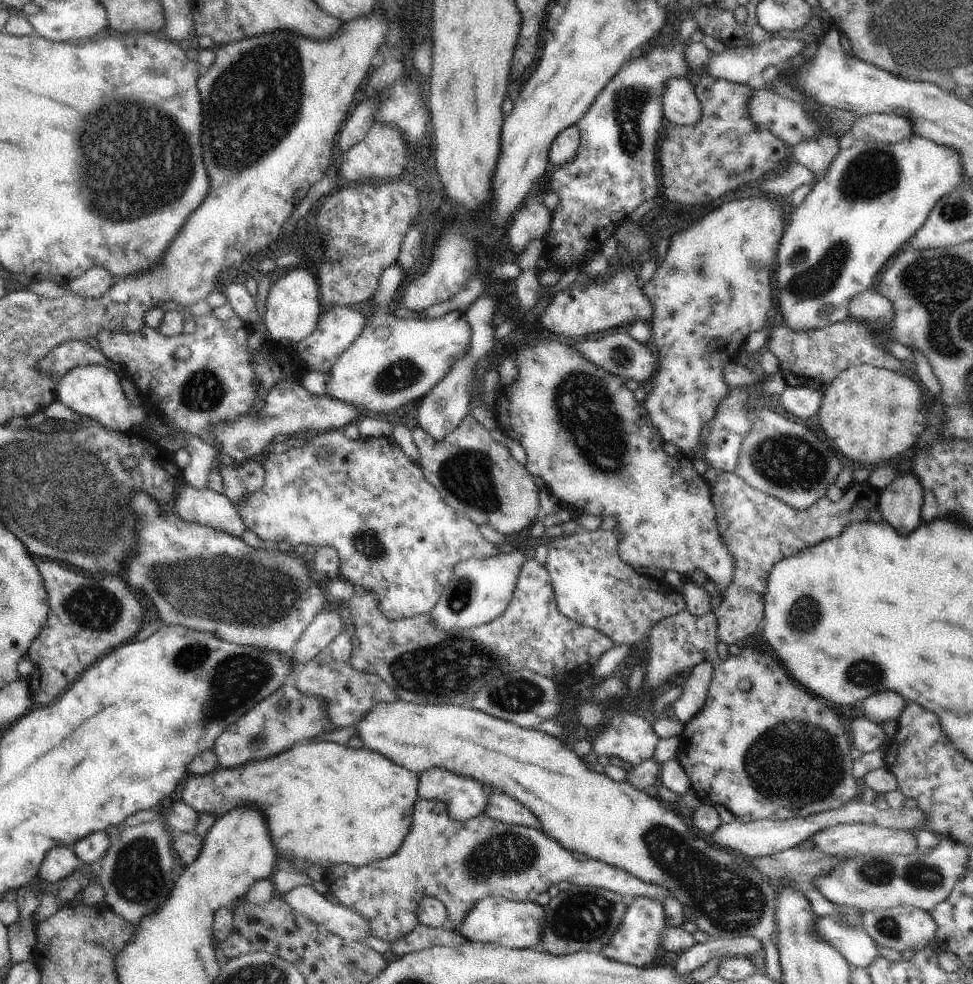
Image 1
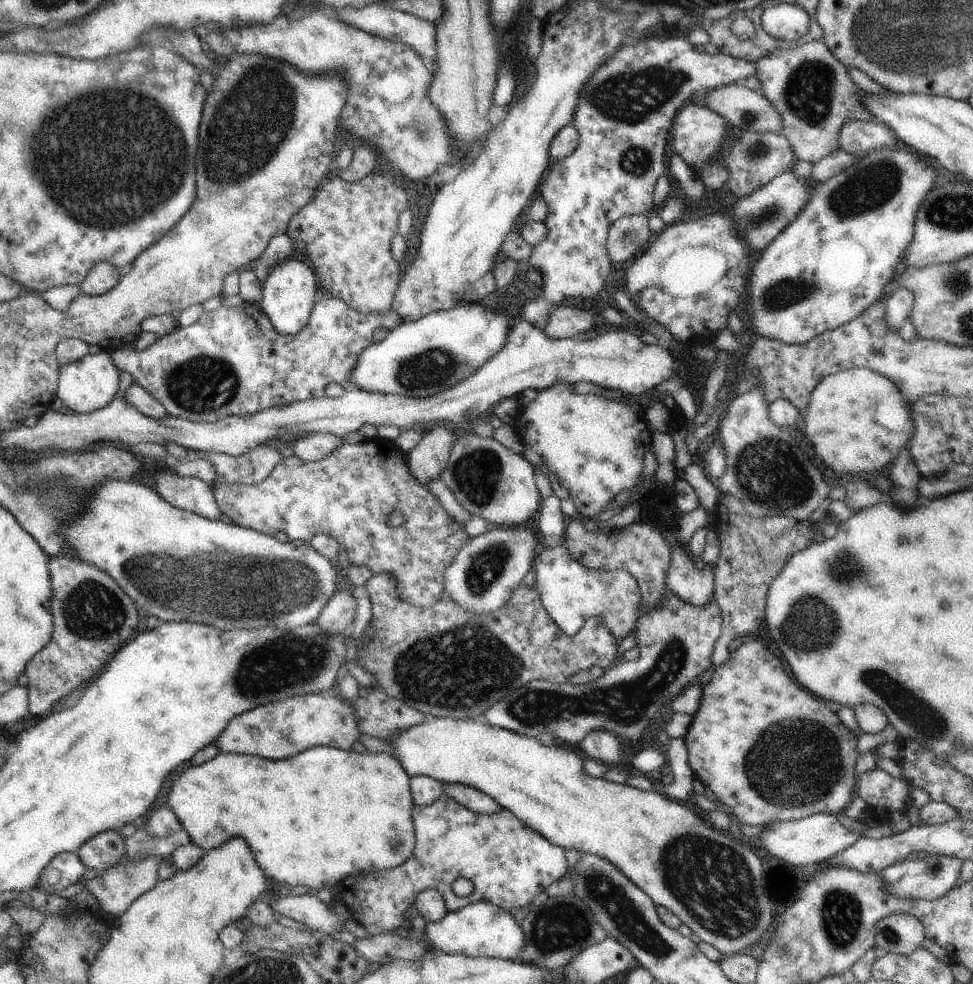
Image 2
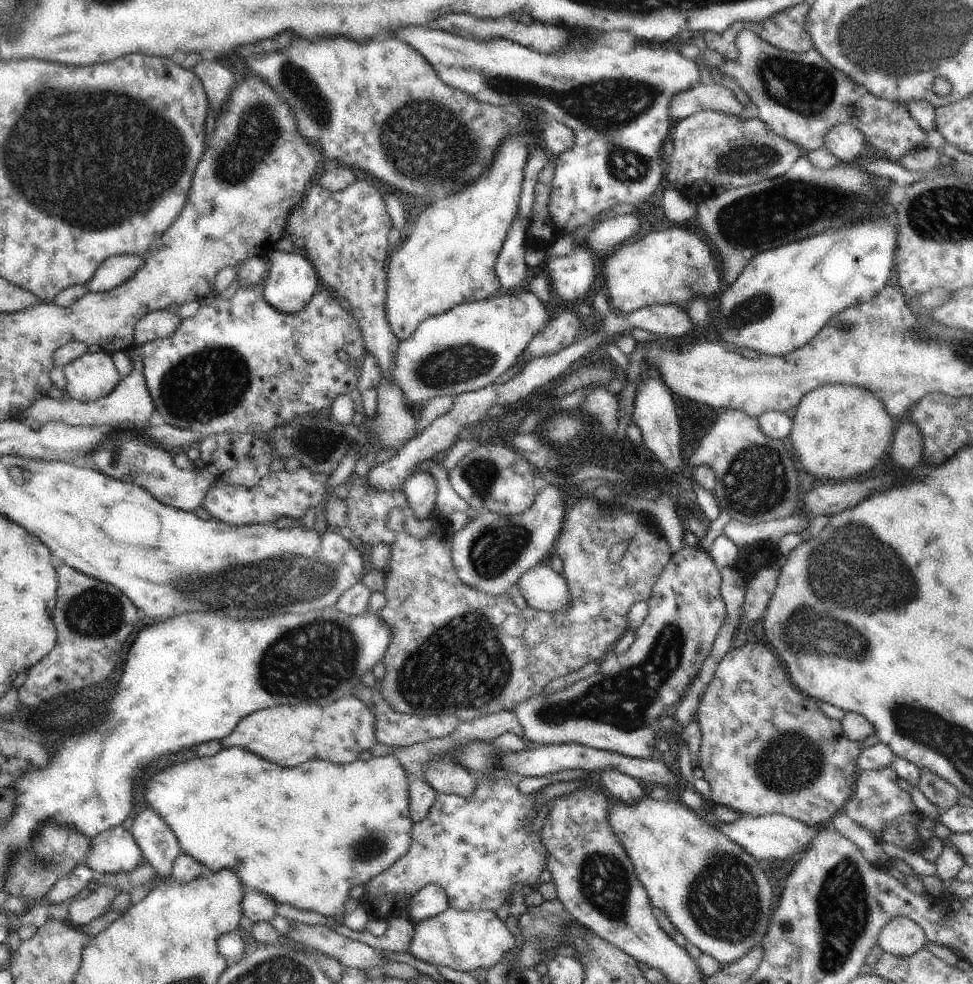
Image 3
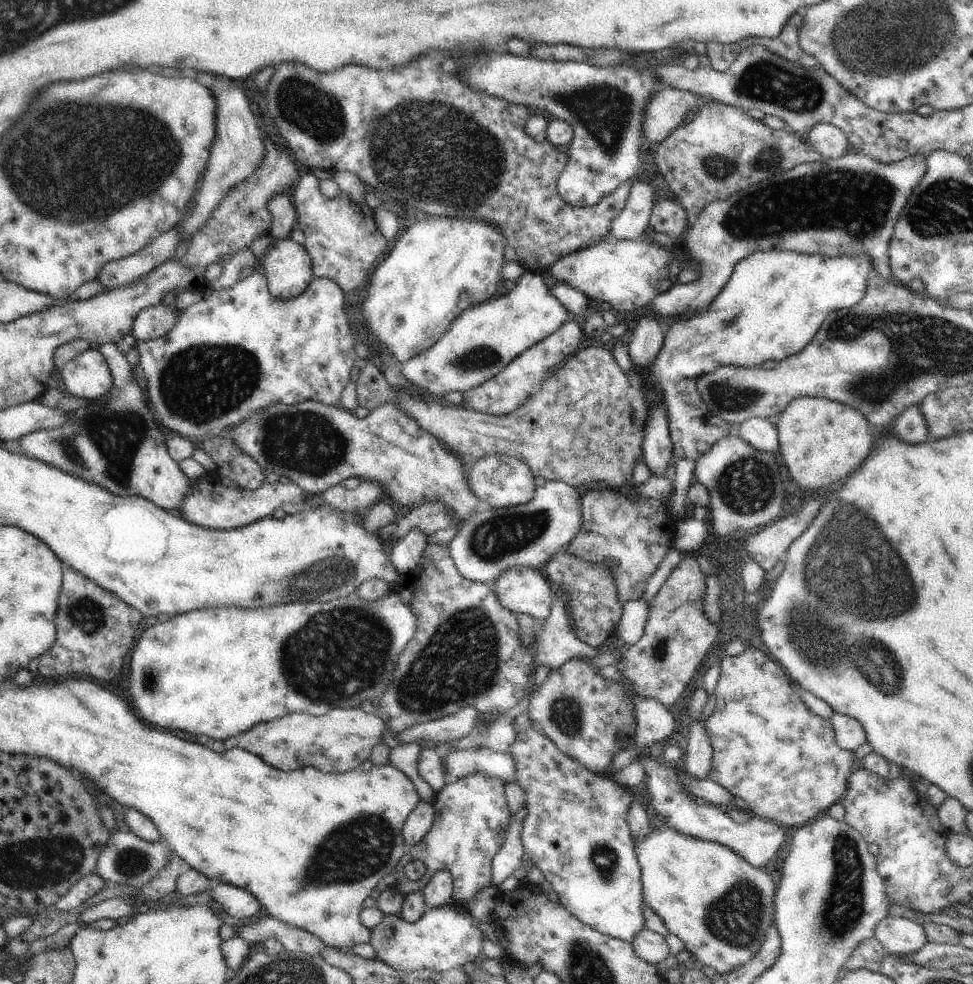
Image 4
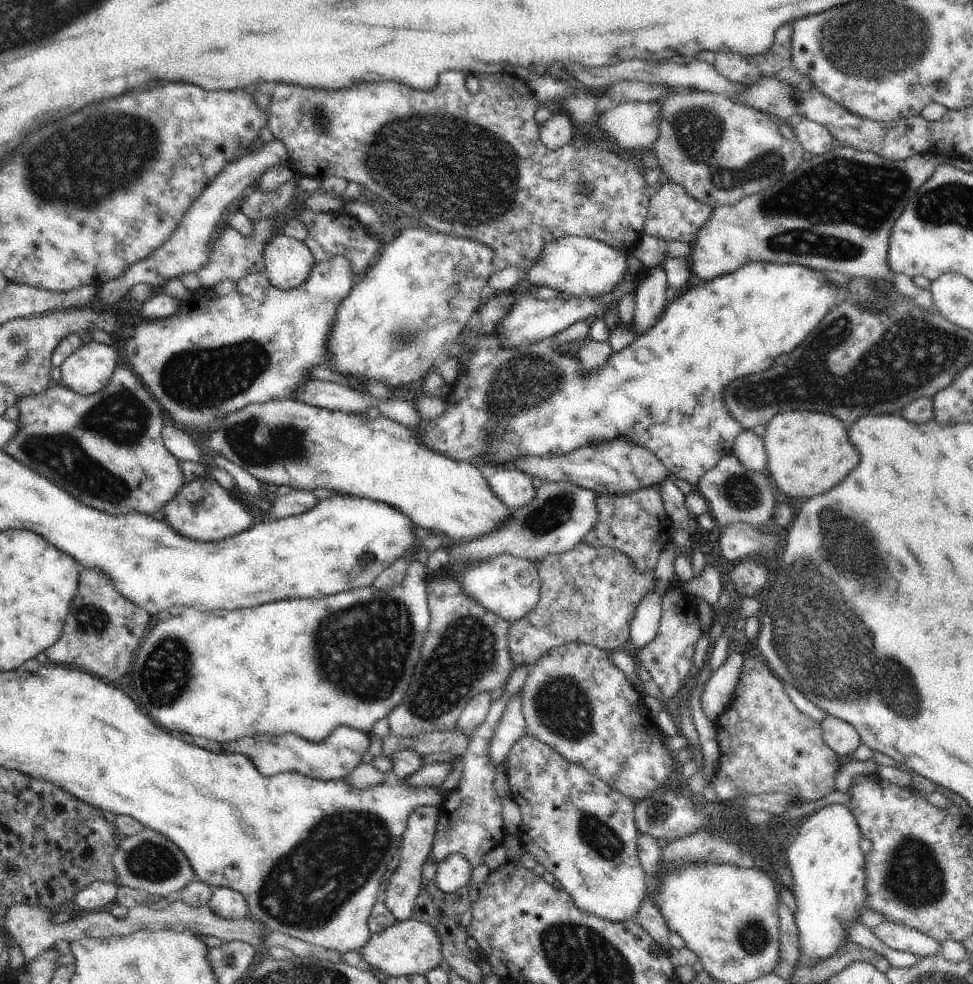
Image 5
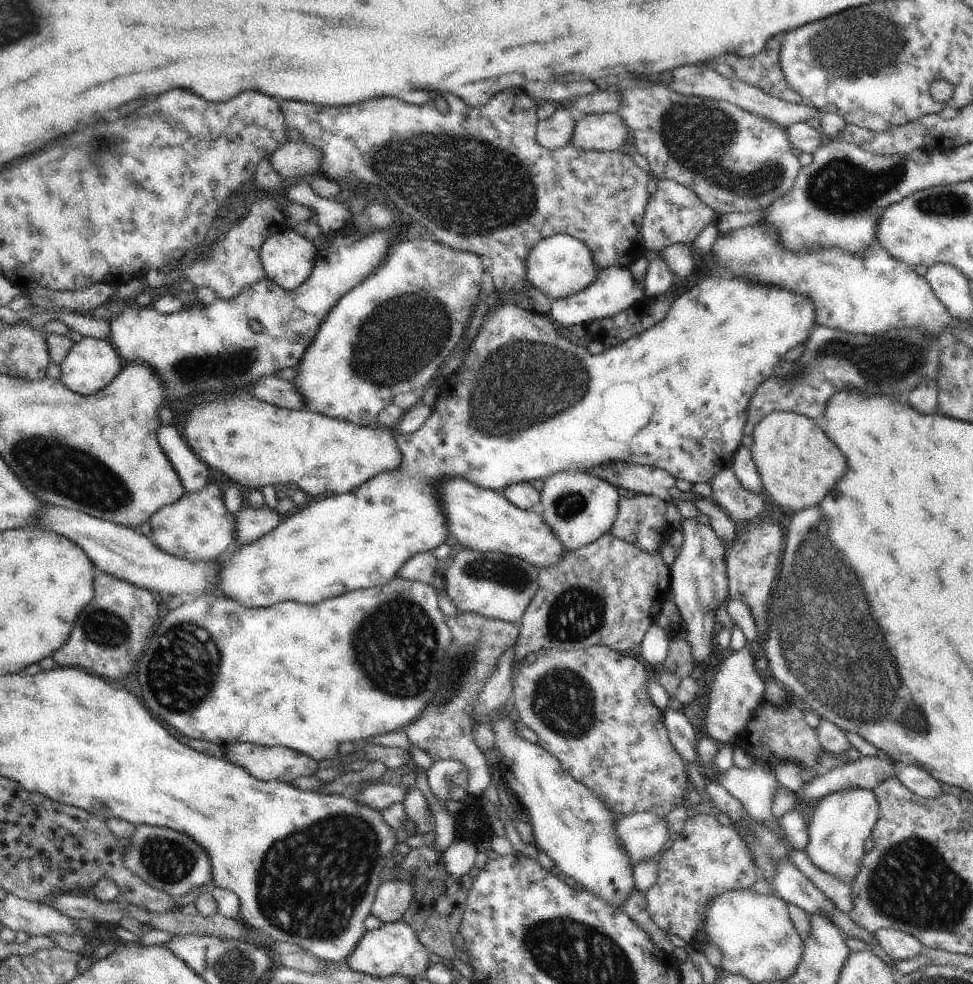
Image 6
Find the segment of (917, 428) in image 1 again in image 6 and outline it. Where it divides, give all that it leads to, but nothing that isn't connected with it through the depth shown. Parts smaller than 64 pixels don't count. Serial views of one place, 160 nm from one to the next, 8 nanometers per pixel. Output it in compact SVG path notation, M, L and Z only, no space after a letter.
M772 411L752 434L752 456L768 496L798 512L820 504L846 470L846 458L828 440L820 420L788 411Z

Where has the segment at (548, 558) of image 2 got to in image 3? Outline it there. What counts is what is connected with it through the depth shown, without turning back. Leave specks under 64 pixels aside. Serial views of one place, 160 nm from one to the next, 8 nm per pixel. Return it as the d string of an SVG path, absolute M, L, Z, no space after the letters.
M548 562L527 570L516 581L515 589L521 592L528 606L537 611L566 611L569 608L566 580Z

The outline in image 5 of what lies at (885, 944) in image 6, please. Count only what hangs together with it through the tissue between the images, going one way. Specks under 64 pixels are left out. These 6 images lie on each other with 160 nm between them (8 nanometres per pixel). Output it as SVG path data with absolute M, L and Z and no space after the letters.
M884 921L875 926L872 932L886 946L903 953L912 953L917 957L931 957L942 952L941 944L937 940L900 923Z

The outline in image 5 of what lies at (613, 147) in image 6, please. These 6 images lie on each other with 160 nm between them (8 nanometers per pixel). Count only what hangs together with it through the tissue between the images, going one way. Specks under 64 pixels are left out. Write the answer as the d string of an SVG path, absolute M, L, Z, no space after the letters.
M631 102L599 114L597 128L620 149L650 149L659 135L659 104Z

